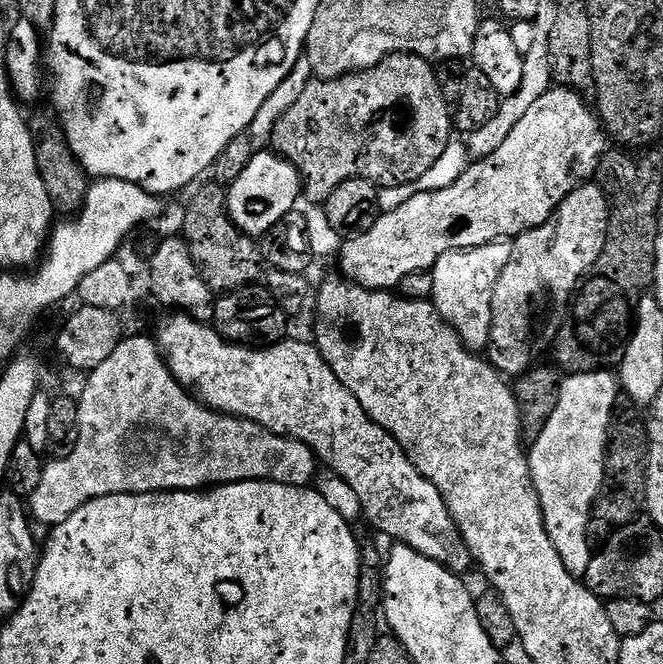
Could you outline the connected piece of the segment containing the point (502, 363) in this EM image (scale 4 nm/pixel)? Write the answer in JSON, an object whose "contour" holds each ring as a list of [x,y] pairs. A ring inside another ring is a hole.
{"contour":[[[585,182],[558,205],[545,224],[523,232],[511,241],[510,262],[506,262],[502,274],[496,279],[492,299],[494,330],[490,330],[488,342],[494,342],[498,348],[488,344],[486,349],[486,359],[497,372],[515,378],[533,367],[528,361],[528,354],[524,354],[528,300],[540,300],[540,290],[550,296],[544,288],[558,296],[558,288],[568,288],[575,293],[581,278],[587,277],[599,263],[607,234],[608,200],[598,184]]]}

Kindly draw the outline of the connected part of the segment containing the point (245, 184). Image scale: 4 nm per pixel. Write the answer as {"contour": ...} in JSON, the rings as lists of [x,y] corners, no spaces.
{"contour":[[[259,151],[250,158],[248,164],[239,169],[236,181],[227,185],[228,216],[240,231],[259,238],[280,220],[293,215],[295,206],[302,200],[302,181],[300,172],[288,160],[277,156],[275,151]]]}

